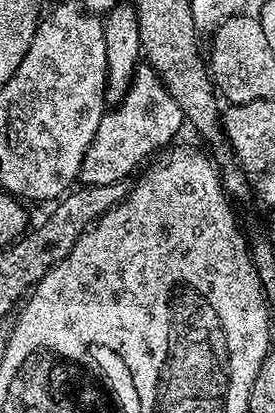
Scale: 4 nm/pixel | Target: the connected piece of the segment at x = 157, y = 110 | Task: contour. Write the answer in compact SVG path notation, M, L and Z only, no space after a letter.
M148 65L138 66L133 86L125 96L123 110L125 120L121 123L121 131L102 129L89 146L79 176L82 184L90 187L120 184L121 179L127 178L152 151L165 146L168 148L168 143L176 137L177 130L186 122L174 97L171 97L156 72Z

